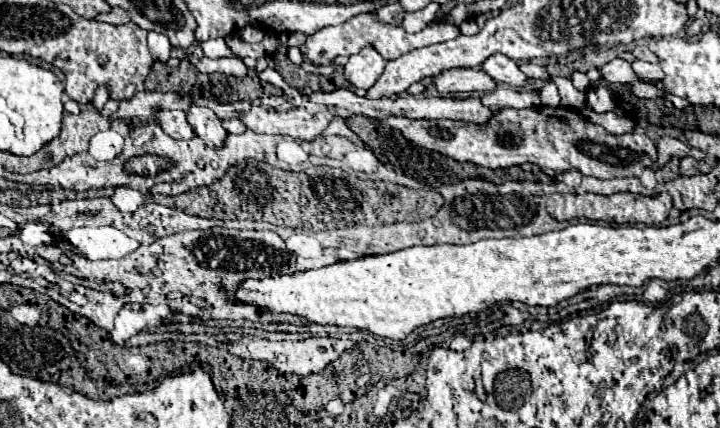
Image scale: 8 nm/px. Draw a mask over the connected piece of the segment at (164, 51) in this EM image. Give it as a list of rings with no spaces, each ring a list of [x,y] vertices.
[[[148,32],[148,48],[152,52],[152,58],[158,62],[168,62],[170,58],[170,42],[164,34]]]

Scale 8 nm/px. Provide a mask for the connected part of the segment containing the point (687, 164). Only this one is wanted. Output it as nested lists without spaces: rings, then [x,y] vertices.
[[[690,156],[688,158],[682,158],[680,160],[680,174],[682,176],[696,176],[698,174],[698,168],[696,166],[698,166],[698,162],[694,158],[690,158]]]

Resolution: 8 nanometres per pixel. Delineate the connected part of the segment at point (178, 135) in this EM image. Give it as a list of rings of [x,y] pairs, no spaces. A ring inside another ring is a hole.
[[[158,110],[156,120],[158,120],[160,128],[176,140],[194,138],[194,130],[186,120],[186,112],[182,112],[182,110]]]

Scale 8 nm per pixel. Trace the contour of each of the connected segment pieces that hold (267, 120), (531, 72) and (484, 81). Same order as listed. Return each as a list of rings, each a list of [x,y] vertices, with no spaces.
[[[252,106],[248,112],[240,112],[240,118],[246,124],[246,128],[250,128],[254,132],[284,134],[284,136],[292,136],[296,140],[314,140],[326,130],[326,126],[334,118],[334,114],[330,108],[310,114],[304,108],[276,112],[276,110]]]
[[[526,62],[526,64],[520,64],[520,70],[530,78],[530,80],[540,80],[540,82],[546,82],[550,80],[548,72],[544,66],[540,64],[532,64],[532,62]]]
[[[448,68],[434,78],[434,86],[440,94],[470,94],[470,92],[492,92],[496,82],[476,68]]]

